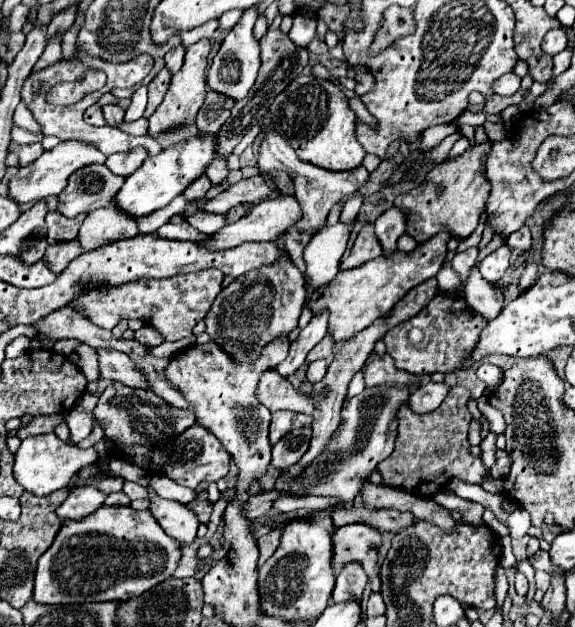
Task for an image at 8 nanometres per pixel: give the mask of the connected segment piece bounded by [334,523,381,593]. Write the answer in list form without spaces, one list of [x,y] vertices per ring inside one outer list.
[[[352,523],[334,531],[334,569],[348,561],[360,561],[372,579],[372,591],[379,592],[381,580],[376,573],[376,557],[380,547],[380,531],[364,523]]]

